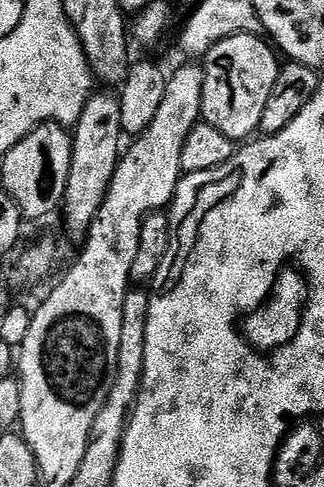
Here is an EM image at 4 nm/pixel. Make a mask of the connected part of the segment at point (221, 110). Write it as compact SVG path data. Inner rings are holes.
M235 34L216 44L203 58L205 73L201 95L201 120L215 126L215 130L227 134L227 138L235 142L248 141L261 127L263 109L267 107L267 98L271 98L271 86L275 86L275 78L281 69L276 55L278 56L278 53L271 47L268 39L251 34Z

